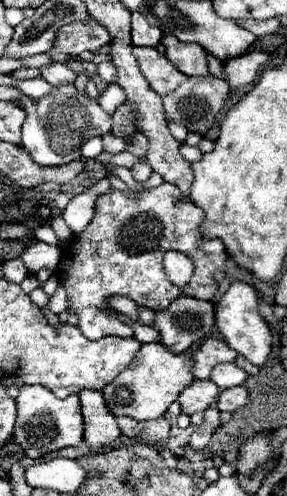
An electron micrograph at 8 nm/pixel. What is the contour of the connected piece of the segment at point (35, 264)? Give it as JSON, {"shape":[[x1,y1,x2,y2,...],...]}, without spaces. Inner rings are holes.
{"shape":[[35,241,31,243,23,255,21,255,25,267,29,269,29,273,37,273,41,269,51,269,51,271,57,271,59,267,59,261,61,261,61,251,57,247,51,247,43,241]]}

